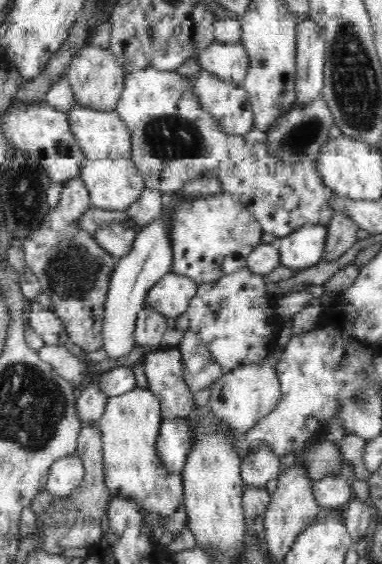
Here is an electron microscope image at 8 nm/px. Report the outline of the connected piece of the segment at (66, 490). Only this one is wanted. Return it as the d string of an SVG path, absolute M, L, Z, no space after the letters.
M77 454L67 456L53 463L46 483L51 497L65 498L78 488L85 478L85 467Z

